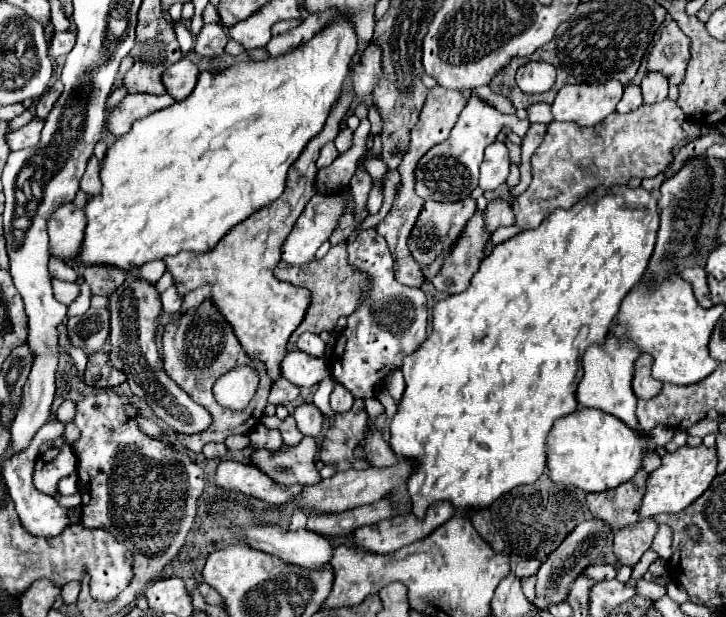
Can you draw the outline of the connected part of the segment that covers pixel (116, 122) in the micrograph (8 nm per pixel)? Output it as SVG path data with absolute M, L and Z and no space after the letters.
M128 94L118 106L108 110L108 126L106 130L110 134L124 136L126 130L130 130L130 124L138 118L144 118L152 112L158 112L162 108L168 108L174 104L170 94L152 96L152 94Z

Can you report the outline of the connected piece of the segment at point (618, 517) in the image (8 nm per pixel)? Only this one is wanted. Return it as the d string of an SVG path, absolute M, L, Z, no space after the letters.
M638 470L636 476L618 488L588 494L588 508L592 516L606 520L614 530L636 524L640 520L640 504L646 488L648 472Z

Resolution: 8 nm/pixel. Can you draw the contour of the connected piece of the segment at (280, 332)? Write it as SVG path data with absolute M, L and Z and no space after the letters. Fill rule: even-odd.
M352 74L344 80L342 94L338 102L332 106L330 116L318 136L306 144L302 156L290 166L286 190L278 200L260 208L258 212L250 214L242 224L232 228L220 242L218 248L210 252L180 252L178 256L168 256L164 262L168 272L174 276L178 292L184 296L188 290L194 290L204 284L212 284L212 300L216 308L230 320L242 348L252 356L266 364L270 376L274 380L280 376L280 362L286 356L286 344L290 334L302 322L306 314L306 306L310 302L310 292L304 288L282 284L274 280L272 270L280 262L280 248L294 228L298 216L302 214L308 200L314 196L314 172L316 172L316 158L324 144L332 142L338 136L338 126L346 118L352 108L354 90L352 90Z

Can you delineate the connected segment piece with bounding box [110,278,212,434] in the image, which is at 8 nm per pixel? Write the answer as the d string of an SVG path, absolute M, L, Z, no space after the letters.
M130 278L126 286L122 286L110 296L110 362L118 370L126 372L132 394L148 402L148 406L164 424L168 424L172 430L180 434L198 434L212 424L212 416L204 406L196 404L182 388L178 388L164 372L162 358L156 350L156 328L160 310L160 294L146 280Z

